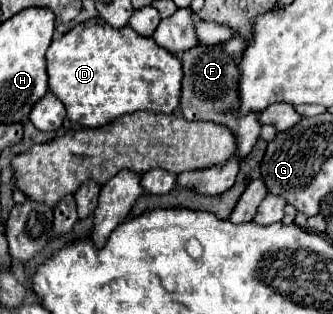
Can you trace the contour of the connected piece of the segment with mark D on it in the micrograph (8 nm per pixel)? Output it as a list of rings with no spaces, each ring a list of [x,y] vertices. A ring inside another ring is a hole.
[[[93,18],[51,42],[47,76],[49,90],[65,104],[67,118],[83,128],[99,128],[137,110],[171,114],[179,106],[183,72],[179,58],[161,50],[153,38],[143,38],[129,26],[117,30]]]

